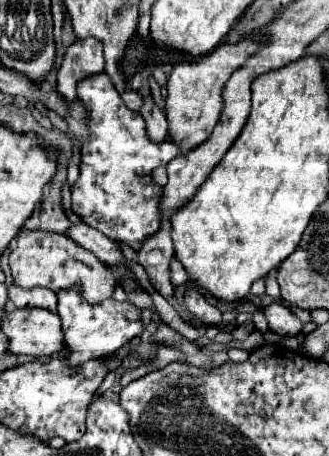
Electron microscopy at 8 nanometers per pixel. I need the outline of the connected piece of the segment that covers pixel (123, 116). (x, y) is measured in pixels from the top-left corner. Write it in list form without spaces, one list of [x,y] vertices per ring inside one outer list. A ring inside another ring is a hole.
[[[100,73],[98,77],[88,77],[80,81],[78,97],[88,111],[88,143],[82,145],[82,163],[80,163],[80,177],[72,187],[72,211],[90,227],[98,229],[106,237],[116,243],[128,245],[134,251],[142,247],[142,243],[152,237],[160,229],[160,201],[164,197],[164,187],[156,185],[152,179],[152,171],[158,165],[166,165],[178,155],[178,147],[172,141],[166,141],[166,147],[152,143],[146,135],[146,123],[140,113],[130,111],[124,101],[120,99],[118,91],[114,89],[110,77]]]

